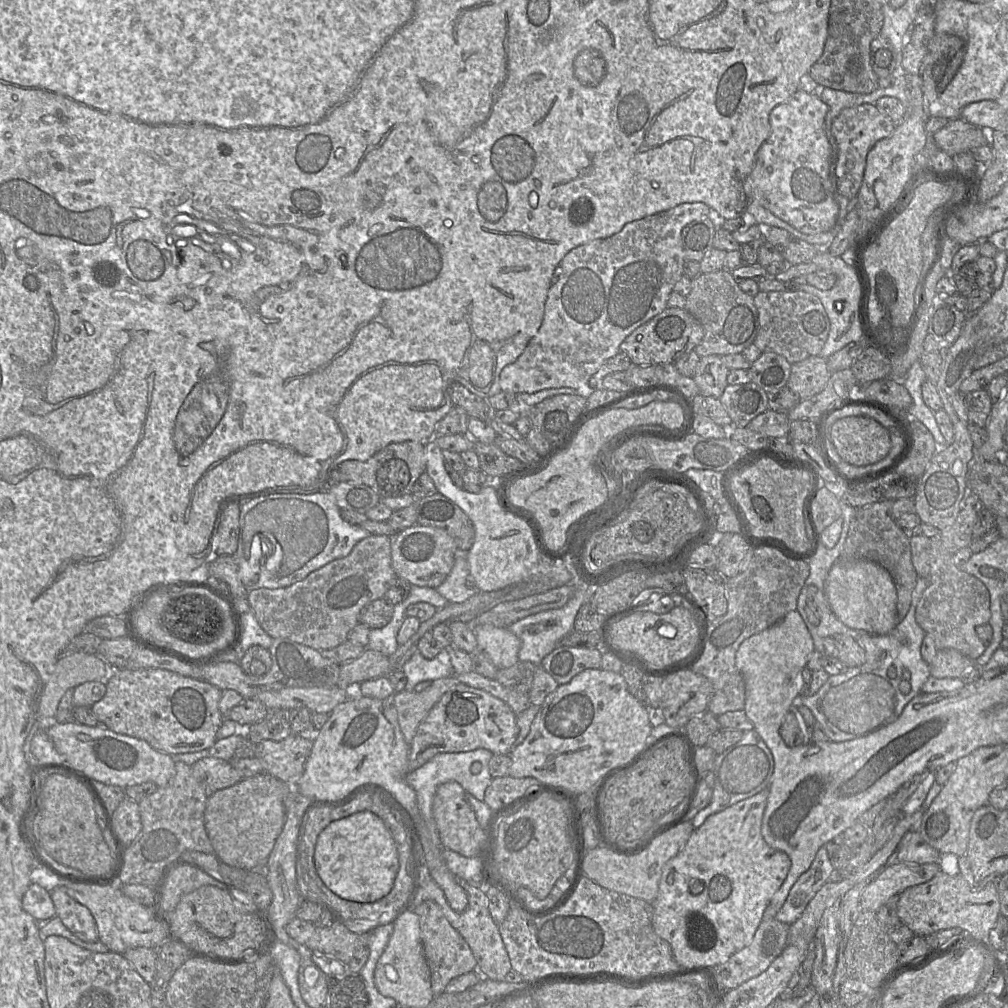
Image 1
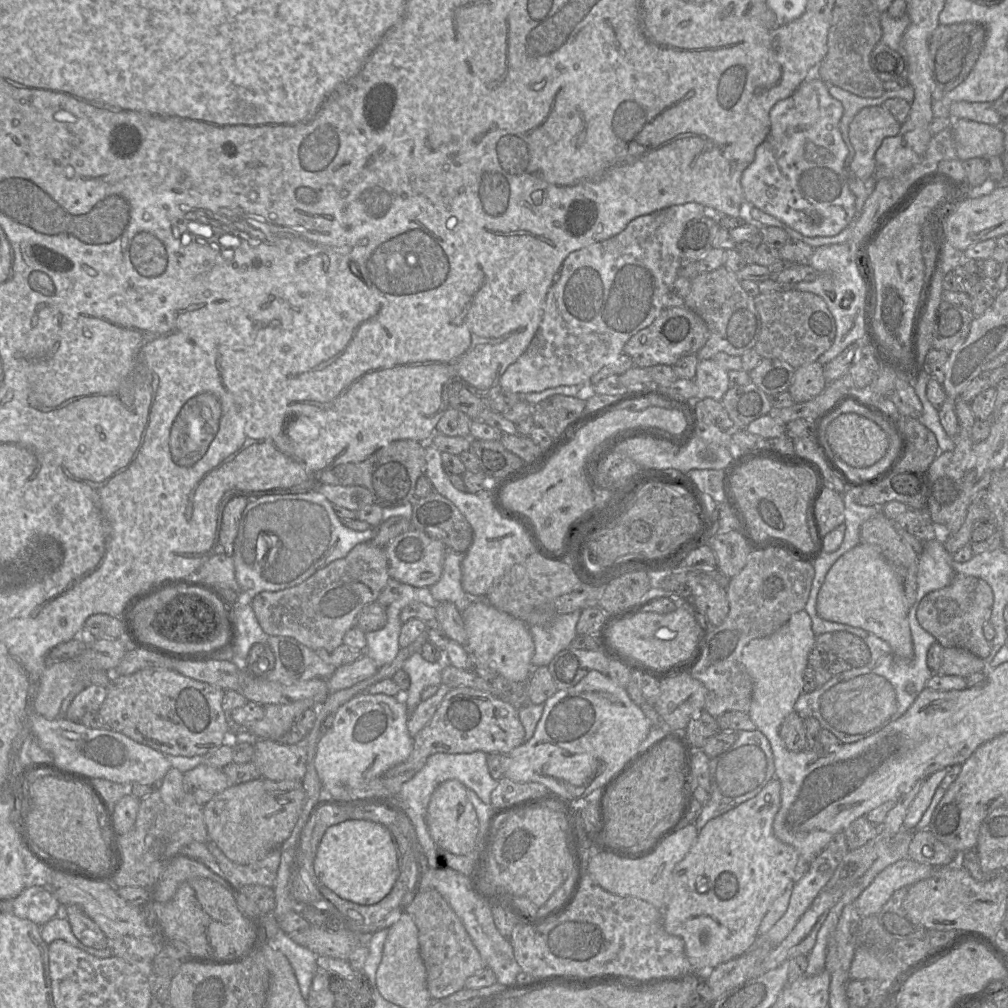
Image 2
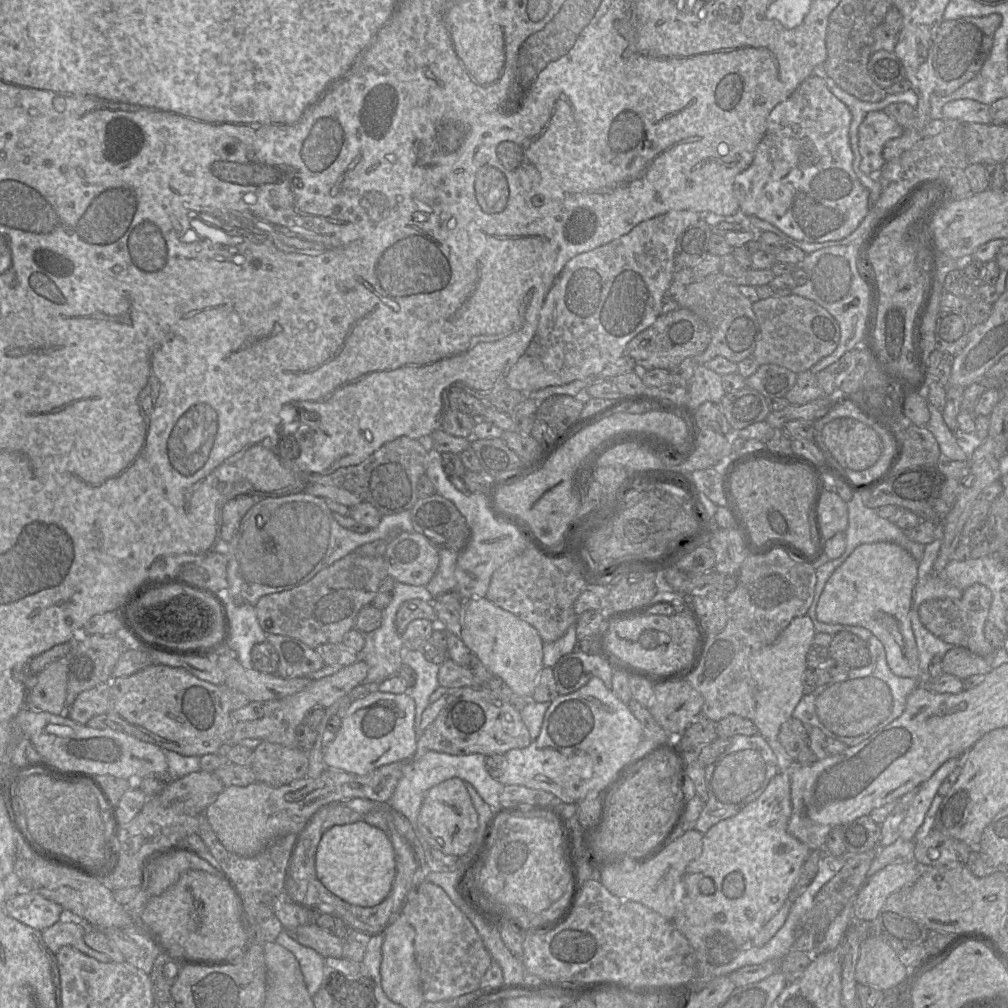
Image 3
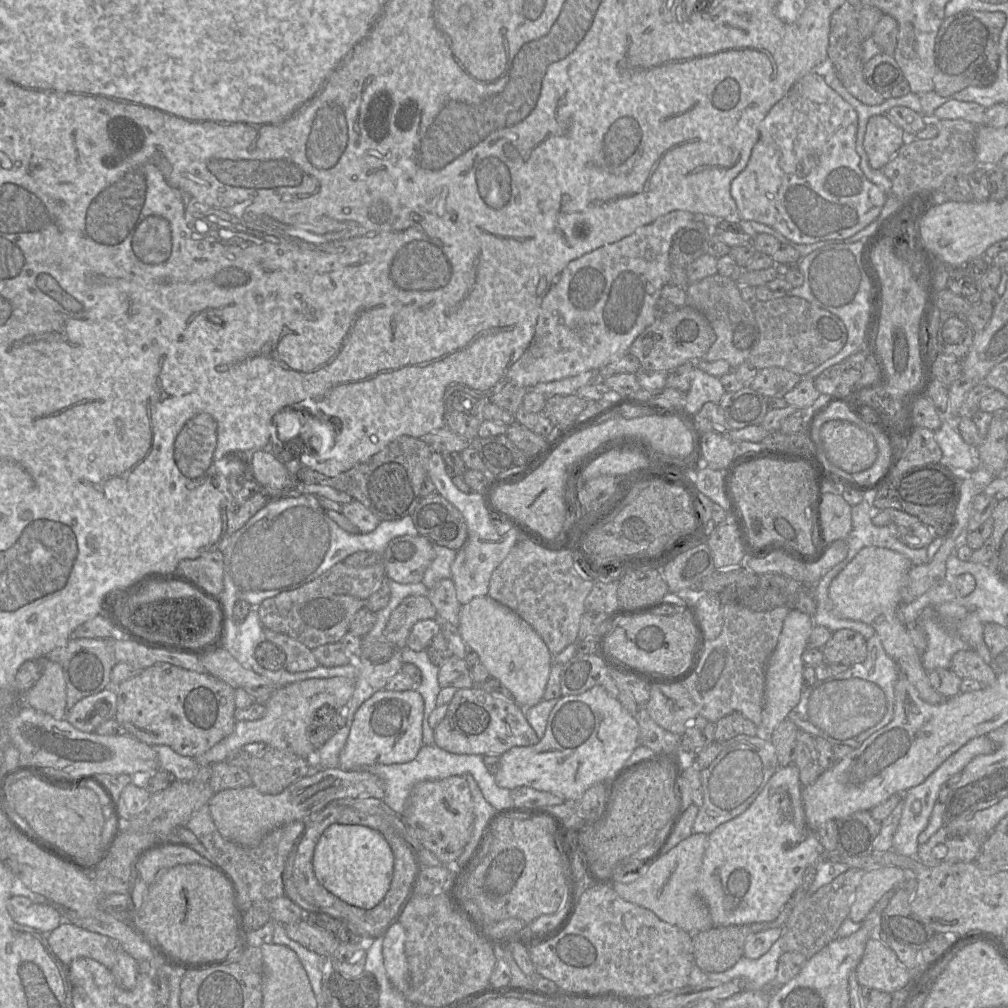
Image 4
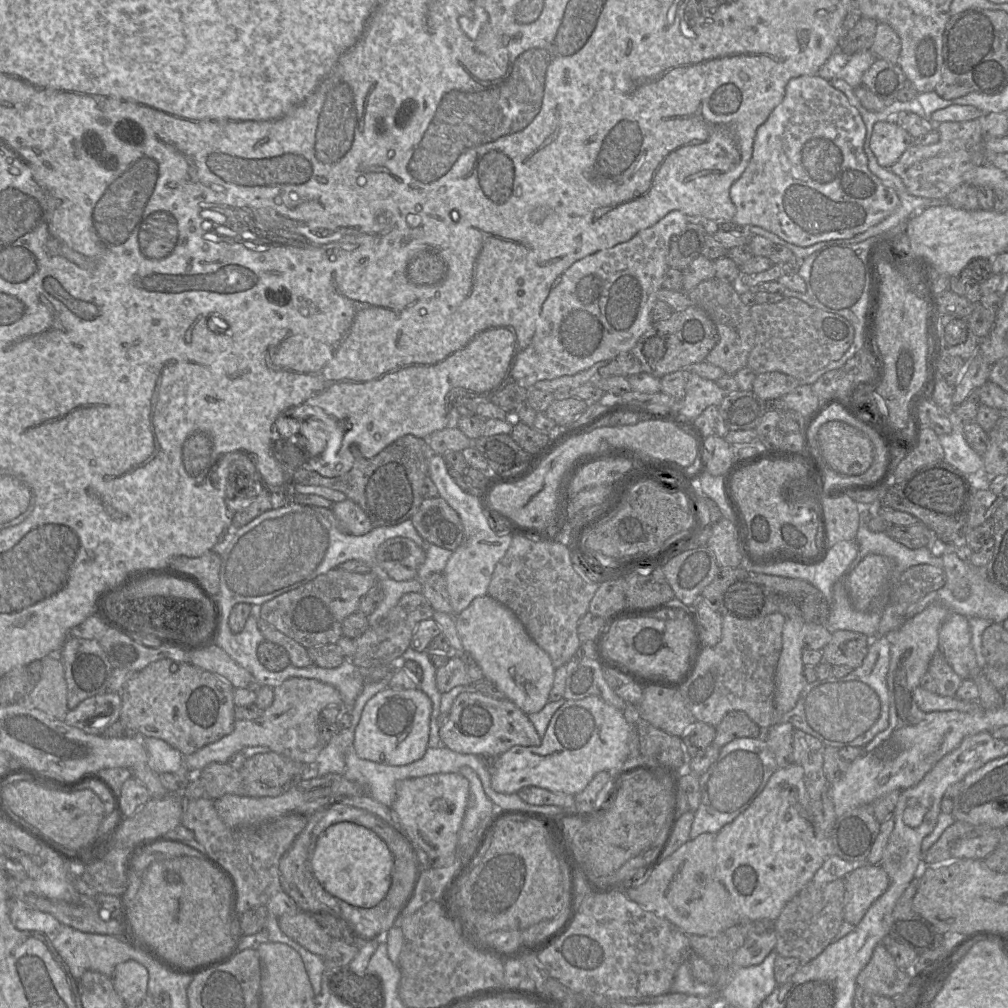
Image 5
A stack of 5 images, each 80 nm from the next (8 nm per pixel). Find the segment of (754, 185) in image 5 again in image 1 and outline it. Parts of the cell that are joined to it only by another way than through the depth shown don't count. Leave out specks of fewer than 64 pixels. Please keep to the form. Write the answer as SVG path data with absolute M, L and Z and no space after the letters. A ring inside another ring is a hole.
M797 90L770 113L770 133L760 147L752 171L744 182L744 190L752 202L769 210L804 234L827 232L837 224L837 145L825 125L828 106L814 93Z

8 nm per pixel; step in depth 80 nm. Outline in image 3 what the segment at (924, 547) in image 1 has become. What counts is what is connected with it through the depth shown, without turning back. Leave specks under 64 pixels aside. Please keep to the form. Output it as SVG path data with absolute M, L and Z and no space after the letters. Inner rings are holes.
M979 583L966 588L960 599L931 599L923 602L918 609L921 623L933 635L955 647L966 648L974 654L986 657L994 648L984 637L984 625L992 602L990 590Z

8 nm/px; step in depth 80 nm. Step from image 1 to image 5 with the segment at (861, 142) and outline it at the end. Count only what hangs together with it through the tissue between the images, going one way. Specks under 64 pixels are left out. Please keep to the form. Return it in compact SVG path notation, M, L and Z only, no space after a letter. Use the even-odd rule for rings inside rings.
M893 119L874 124L869 145L880 166L890 168L912 145L914 138Z

